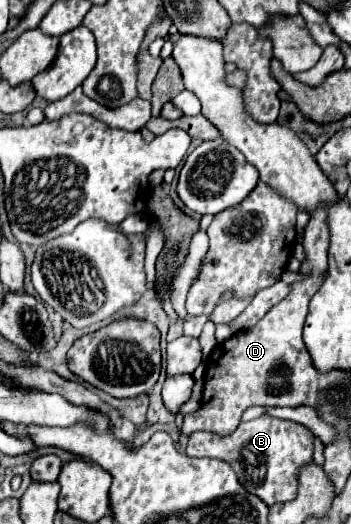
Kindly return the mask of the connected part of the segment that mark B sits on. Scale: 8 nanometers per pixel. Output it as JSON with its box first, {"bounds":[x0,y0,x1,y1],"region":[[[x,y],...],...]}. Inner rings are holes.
{"bounds":[186,416,314,506],"region":[[[262,416],[250,422],[242,422],[232,434],[224,438],[212,438],[208,432],[194,432],[188,440],[186,454],[192,458],[218,458],[234,466],[242,486],[256,494],[268,506],[278,502],[290,502],[296,498],[300,468],[312,462],[314,434],[304,426],[280,420],[272,416]]]}

